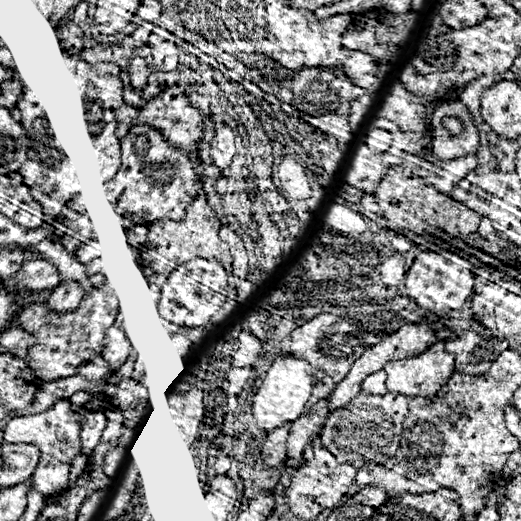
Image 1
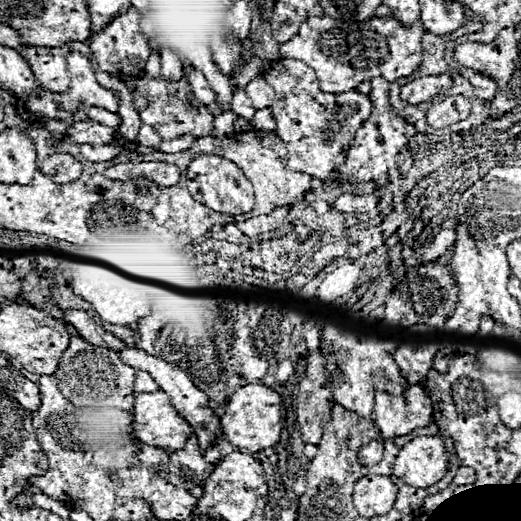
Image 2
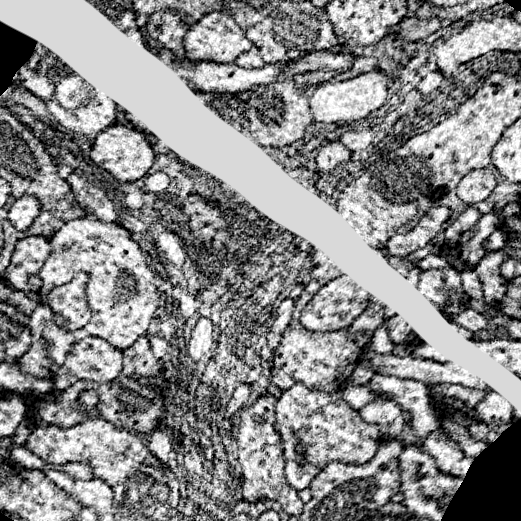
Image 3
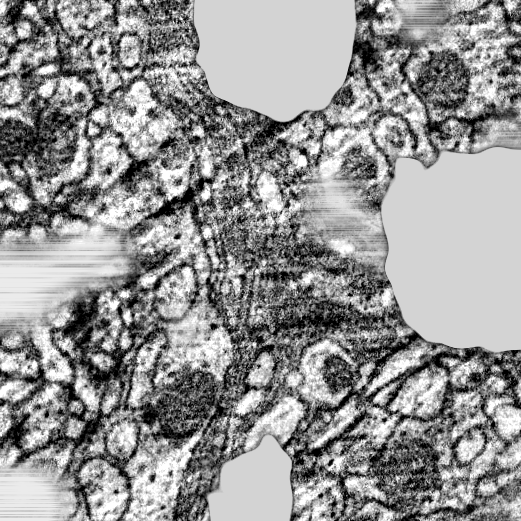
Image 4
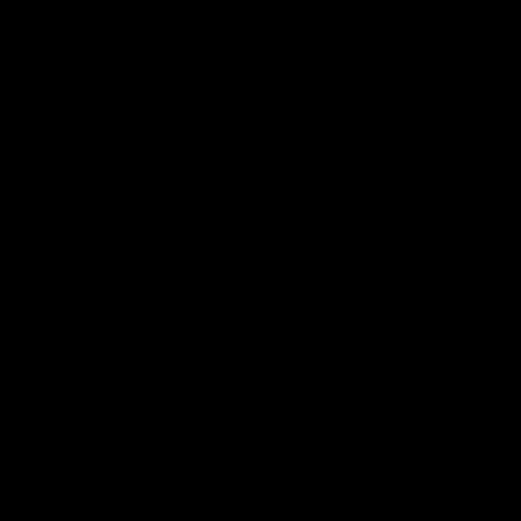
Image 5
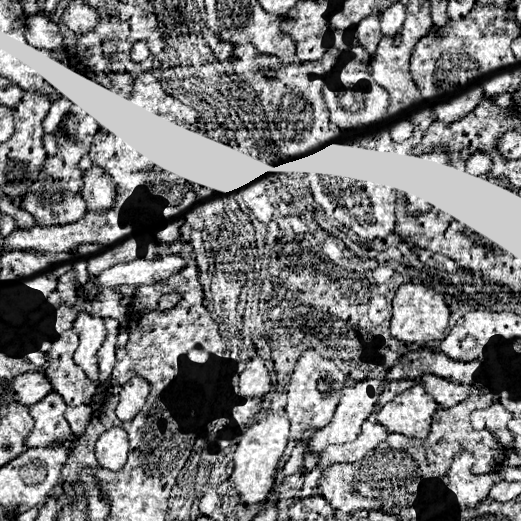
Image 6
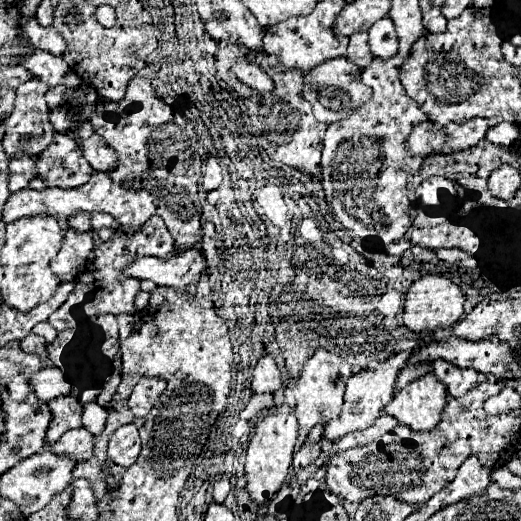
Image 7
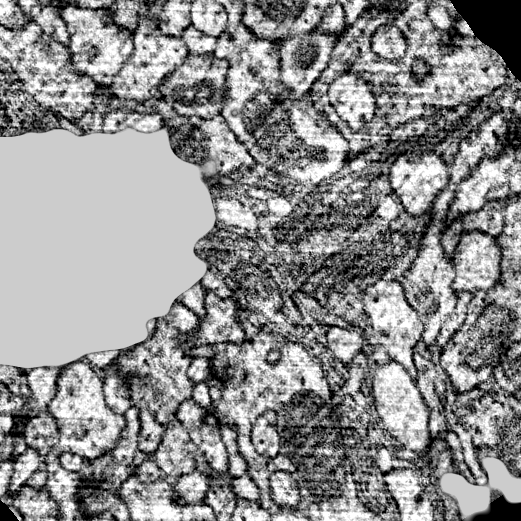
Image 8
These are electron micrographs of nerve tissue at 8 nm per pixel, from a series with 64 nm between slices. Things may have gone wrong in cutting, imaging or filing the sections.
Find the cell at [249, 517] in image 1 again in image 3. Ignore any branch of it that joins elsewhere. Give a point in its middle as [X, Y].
[411, 28]

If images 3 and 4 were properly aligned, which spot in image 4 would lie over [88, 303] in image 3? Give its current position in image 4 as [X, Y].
[380, 146]

